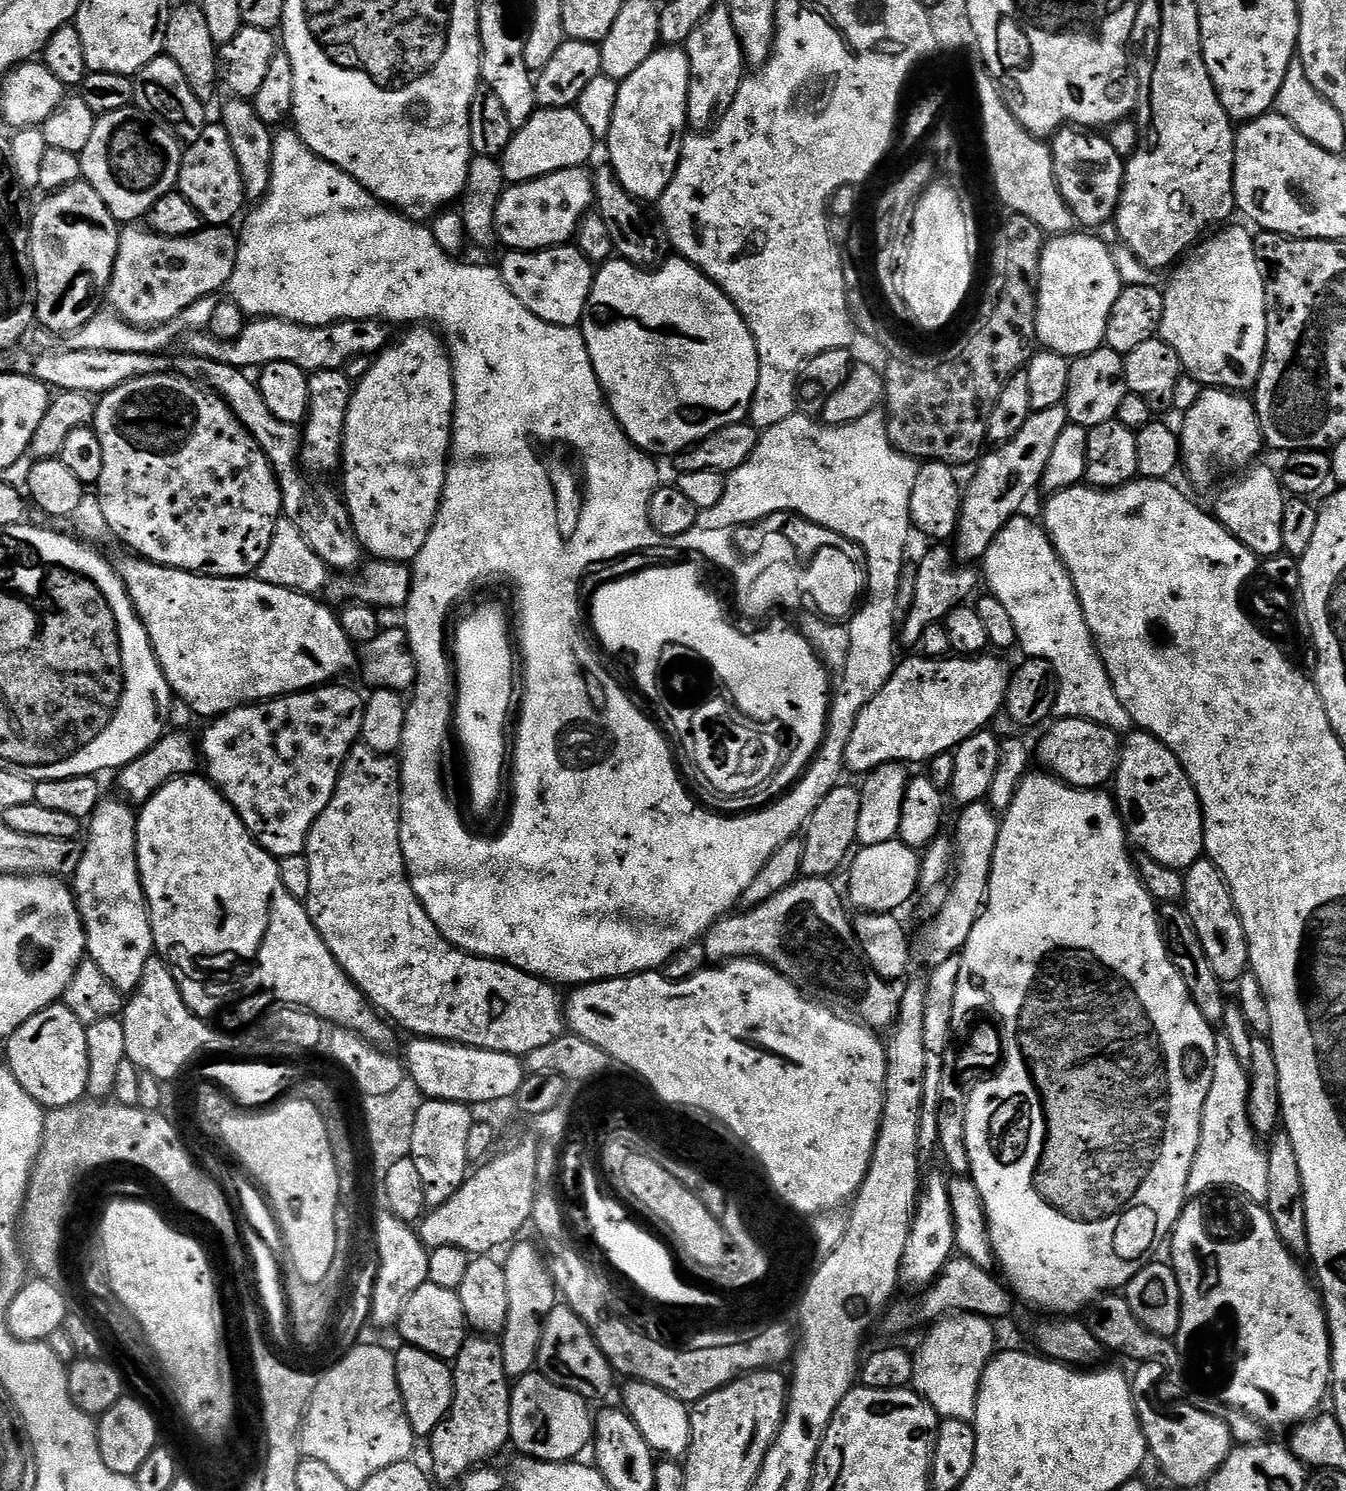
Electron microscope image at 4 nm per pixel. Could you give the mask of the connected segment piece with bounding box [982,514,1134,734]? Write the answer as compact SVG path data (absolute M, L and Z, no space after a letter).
M1017 514L1012 519L1006 522L1006 526L1002 526L1002 530L998 530L998 534L994 538L994 542L990 542L990 546L986 550L982 561L982 580L988 583L987 591L994 598L998 598L998 602L1002 602L1002 606L1006 606L1006 611L1010 613L1010 619L1014 622L1014 630L1016 631L1016 643L1019 651L1024 651L1023 654L1028 658L1035 658L1037 660L1044 660L1051 666L1052 671L1056 674L1056 706L1054 709L1055 715L1062 720L1089 720L1095 724L1101 724L1109 728L1111 732L1117 734L1127 734L1133 731L1134 725L1130 714L1122 706L1122 702L1118 702L1116 697L1116 691L1114 686L1110 682L1108 677L1108 671L1106 666L1102 662L1100 653L1096 651L1096 644L1092 640L1090 630L1086 626L1086 618L1082 614L1082 606L1078 602L1078 594L1074 590L1074 582L1070 578L1070 574L1066 570L1066 566L1062 562L1062 558L1056 552L1056 547L1052 544L1051 538L1048 537L1048 533L1044 531L1043 527L1039 523L1031 524L1030 521L1024 517L1024 514Z

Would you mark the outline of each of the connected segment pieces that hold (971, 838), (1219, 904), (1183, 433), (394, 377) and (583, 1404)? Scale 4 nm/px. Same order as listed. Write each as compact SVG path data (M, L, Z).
M979 800L966 804L959 811L954 835L954 875L947 885L948 897L941 902L936 917L929 922L924 932L924 941L920 944L920 956L928 966L944 962L966 946L970 930L974 930L974 922L980 916L988 894L992 859L998 846L1001 817L988 802Z
M1207 858L1194 861L1183 873L1184 908L1188 911L1190 922L1198 934L1198 942L1202 942L1202 950L1206 950L1206 958L1210 958L1210 966L1214 966L1214 974L1222 982L1239 981L1249 971L1248 939L1246 930L1240 921L1238 910L1232 901L1232 895L1223 874Z
M1205 387L1198 402L1194 402L1194 406L1190 406L1190 410L1183 413L1181 420L1184 421L1178 424L1178 435L1182 468L1183 471L1188 471L1189 478L1200 488L1214 483L1223 468L1247 469L1257 459L1255 456L1260 451L1265 451L1266 445L1260 420L1256 416L1256 405L1239 391Z
M412 326L404 331L408 332L401 334L400 341L389 343L373 359L365 376L355 381L348 398L342 457L342 499L348 506L361 549L369 557L399 564L415 560L440 509L452 451L452 415L456 401L452 358L443 336L432 326Z
M538 1370L527 1372L512 1384L512 1401L510 1402L510 1434L511 1443L516 1444L517 1453L533 1460L545 1460L547 1464L562 1464L572 1462L584 1447L591 1445L594 1440L594 1412L589 1401L574 1394L574 1390L566 1390L550 1378L546 1378Z

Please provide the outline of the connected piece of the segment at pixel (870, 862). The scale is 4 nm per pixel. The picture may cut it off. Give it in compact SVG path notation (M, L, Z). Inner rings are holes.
M899 838L878 846L861 847L851 857L846 896L853 909L881 914L899 913L899 908L918 892L920 883L920 856L917 849L906 846ZM860 851L860 853L858 853ZM852 864L852 869L851 868ZM853 904L853 905L852 905Z

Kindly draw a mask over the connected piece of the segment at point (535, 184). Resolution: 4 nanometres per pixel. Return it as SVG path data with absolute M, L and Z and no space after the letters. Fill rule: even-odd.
M587 167L558 170L525 184L505 187L496 211L496 235L499 243L508 250L539 252L541 248L564 246L575 237L580 219L593 207L592 172Z

